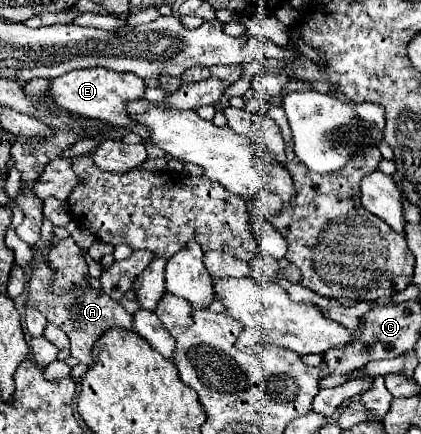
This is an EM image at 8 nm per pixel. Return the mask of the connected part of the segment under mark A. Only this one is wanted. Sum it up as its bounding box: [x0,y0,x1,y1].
[29,261,133,363]

